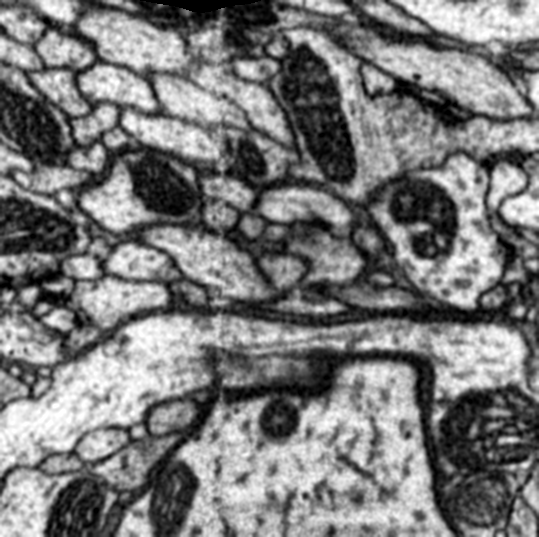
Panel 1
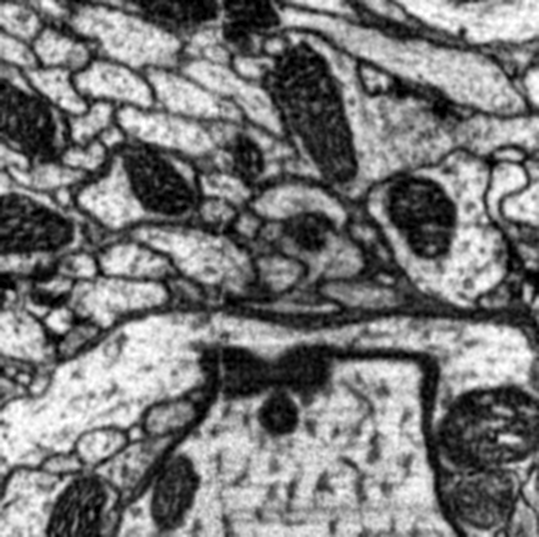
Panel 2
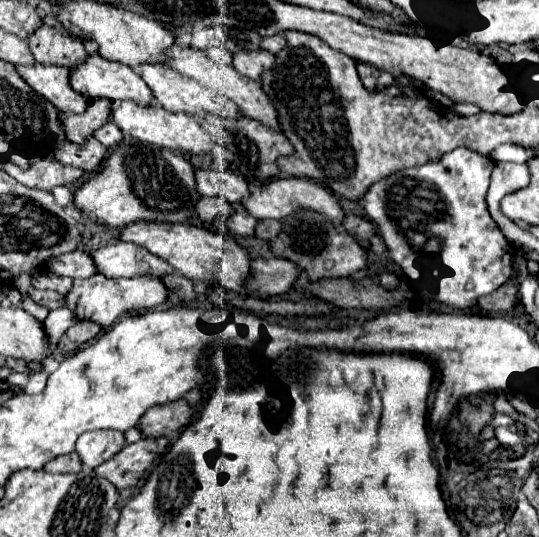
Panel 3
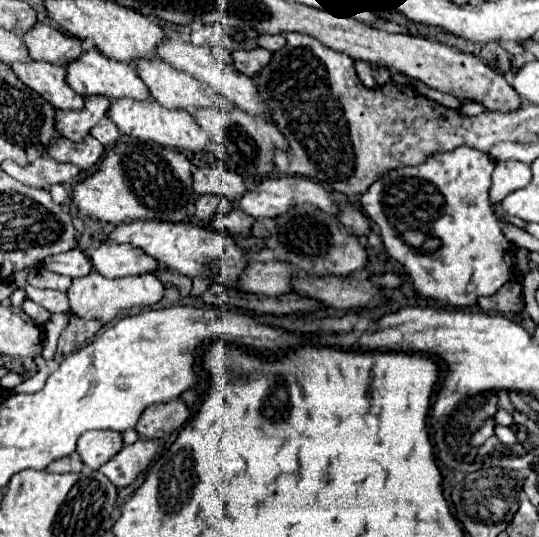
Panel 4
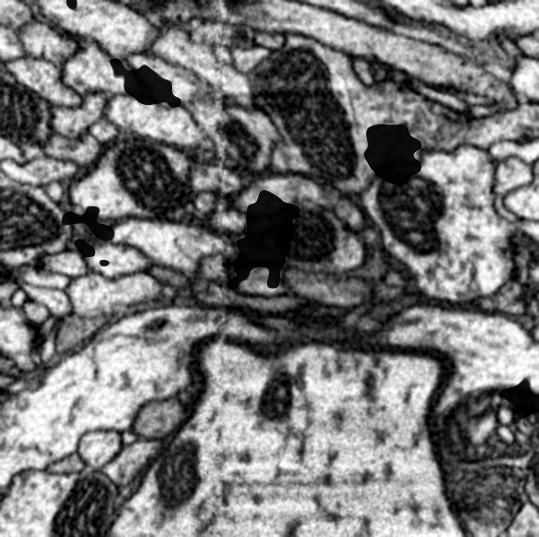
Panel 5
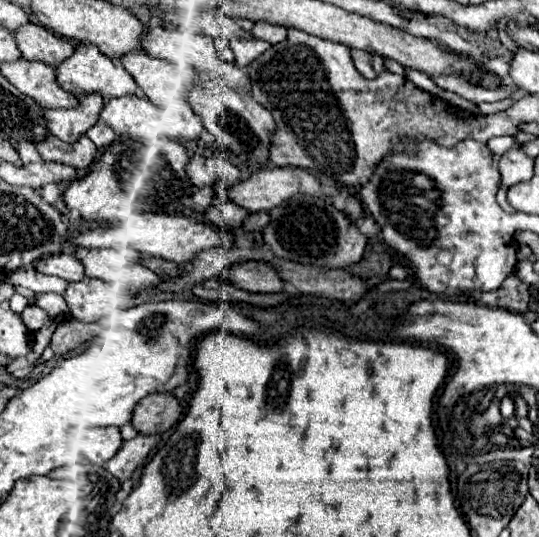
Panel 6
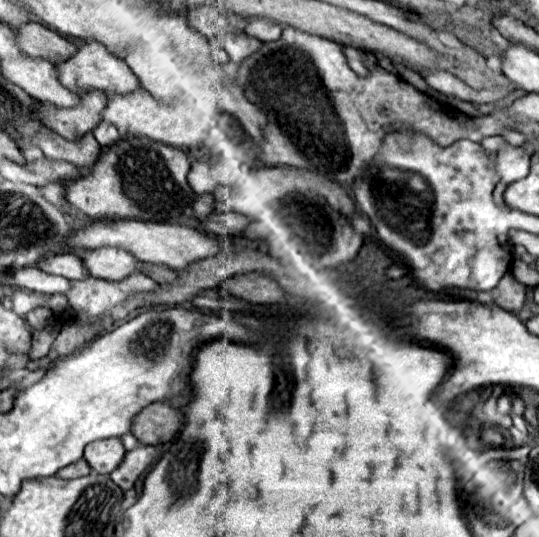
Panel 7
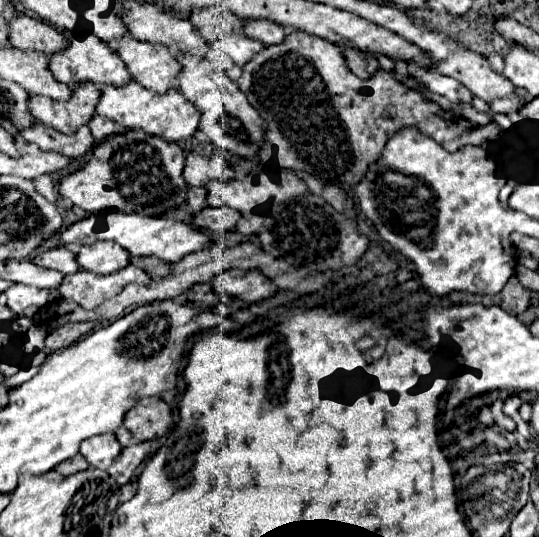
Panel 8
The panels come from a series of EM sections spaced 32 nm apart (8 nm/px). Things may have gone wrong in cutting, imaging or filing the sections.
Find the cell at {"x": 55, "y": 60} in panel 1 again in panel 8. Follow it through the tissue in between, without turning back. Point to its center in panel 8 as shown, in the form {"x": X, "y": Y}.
{"x": 27, "y": 33}

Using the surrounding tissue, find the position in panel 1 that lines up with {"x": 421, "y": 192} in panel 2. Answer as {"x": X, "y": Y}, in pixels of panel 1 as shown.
{"x": 421, "y": 192}

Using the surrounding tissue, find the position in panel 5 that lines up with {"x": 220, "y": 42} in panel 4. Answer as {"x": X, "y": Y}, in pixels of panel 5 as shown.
{"x": 220, "y": 42}

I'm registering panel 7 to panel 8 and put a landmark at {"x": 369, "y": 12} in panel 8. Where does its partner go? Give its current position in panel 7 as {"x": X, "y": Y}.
{"x": 365, "y": 7}

